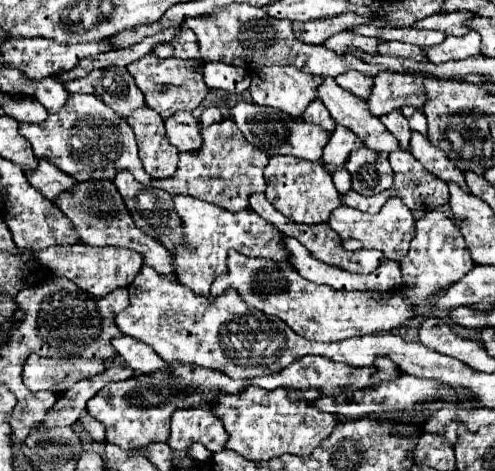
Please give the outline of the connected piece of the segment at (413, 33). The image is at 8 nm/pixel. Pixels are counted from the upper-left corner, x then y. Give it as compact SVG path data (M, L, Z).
M364 24L354 28L356 34L362 36L376 36L380 40L398 40L398 42L408 42L416 46L436 46L440 44L446 34L440 34L440 30L420 30L420 28L380 28L374 24Z

